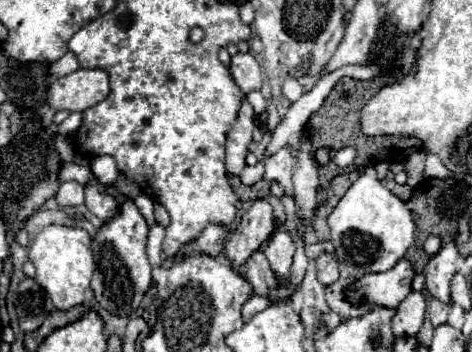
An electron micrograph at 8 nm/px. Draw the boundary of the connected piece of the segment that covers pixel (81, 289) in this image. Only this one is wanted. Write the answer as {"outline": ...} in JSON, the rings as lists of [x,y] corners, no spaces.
{"outline":[[[49,225],[45,227],[29,247],[29,261],[37,269],[37,283],[47,291],[53,305],[61,311],[67,311],[75,305],[89,305],[93,301],[93,291],[89,287],[91,275],[95,271],[91,237],[81,227]]]}

